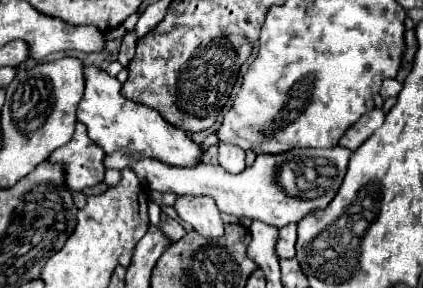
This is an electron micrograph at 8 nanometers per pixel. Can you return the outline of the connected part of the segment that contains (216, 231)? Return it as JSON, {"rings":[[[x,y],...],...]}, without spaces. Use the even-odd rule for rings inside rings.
{"rings":[[[181,196],[175,202],[175,210],[181,220],[189,222],[205,238],[221,238],[225,234],[225,224],[213,198]]]}

